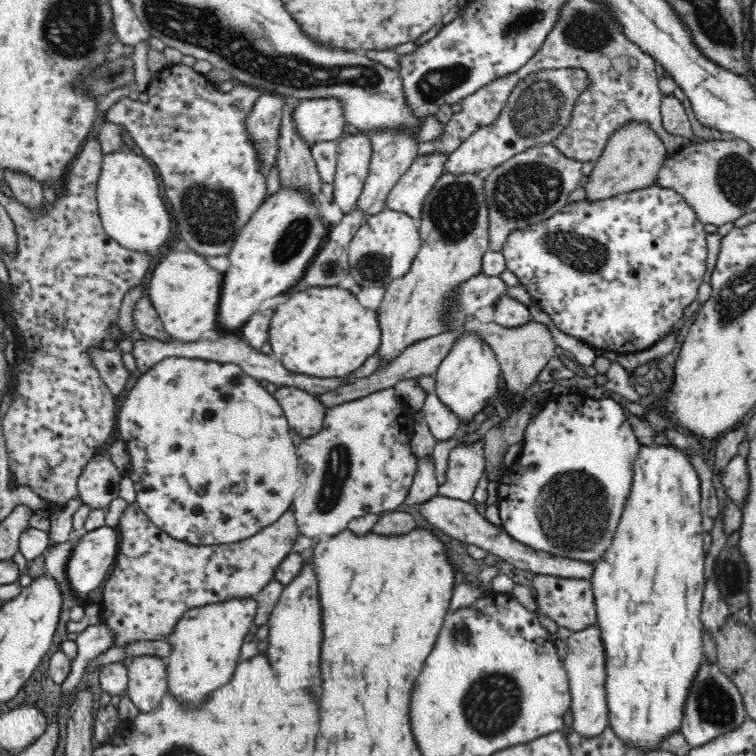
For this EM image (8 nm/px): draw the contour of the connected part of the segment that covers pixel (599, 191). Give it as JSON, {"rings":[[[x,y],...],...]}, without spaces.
{"rings":[[[629,123],[608,138],[604,152],[596,160],[585,185],[585,200],[610,199],[656,185],[659,170],[669,152],[660,137],[646,124]]]}

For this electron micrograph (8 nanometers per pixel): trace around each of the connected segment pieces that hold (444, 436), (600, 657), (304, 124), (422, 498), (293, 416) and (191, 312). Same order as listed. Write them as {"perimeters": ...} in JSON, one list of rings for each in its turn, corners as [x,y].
{"perimeters":[[[[434,392],[426,396],[422,411],[427,426],[437,441],[450,440],[458,430],[459,418],[442,404]]],[[[588,626],[584,630],[573,632],[566,640],[567,652],[564,660],[569,691],[571,692],[570,712],[572,712],[573,732],[584,738],[594,738],[602,734],[609,726],[609,714],[606,700],[606,653],[600,628]]],[[[336,98],[298,100],[292,110],[292,123],[310,147],[320,141],[338,141],[346,126],[343,104]]],[[[418,458],[416,460],[416,474],[406,497],[406,504],[412,506],[420,505],[437,495],[438,481],[434,471],[434,461],[432,458]]],[[[277,387],[273,395],[279,402],[279,405],[283,408],[288,424],[291,428],[294,428],[300,436],[305,439],[320,432],[323,425],[324,415],[328,408],[320,402],[318,395],[294,387]]],[[[167,249],[147,277],[146,294],[164,324],[165,332],[174,339],[196,342],[204,332],[216,330],[222,274],[216,272],[199,253]]]]}

